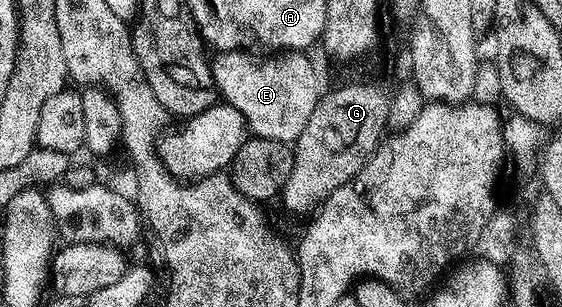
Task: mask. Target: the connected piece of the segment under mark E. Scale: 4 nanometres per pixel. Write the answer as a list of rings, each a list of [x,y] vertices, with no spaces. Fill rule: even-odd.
[[[227,51],[210,60],[213,87],[222,102],[241,113],[252,136],[291,145],[317,109],[321,94],[319,71],[308,57],[304,52],[286,52],[282,57],[271,57],[275,59],[268,63],[258,63],[245,53]]]

